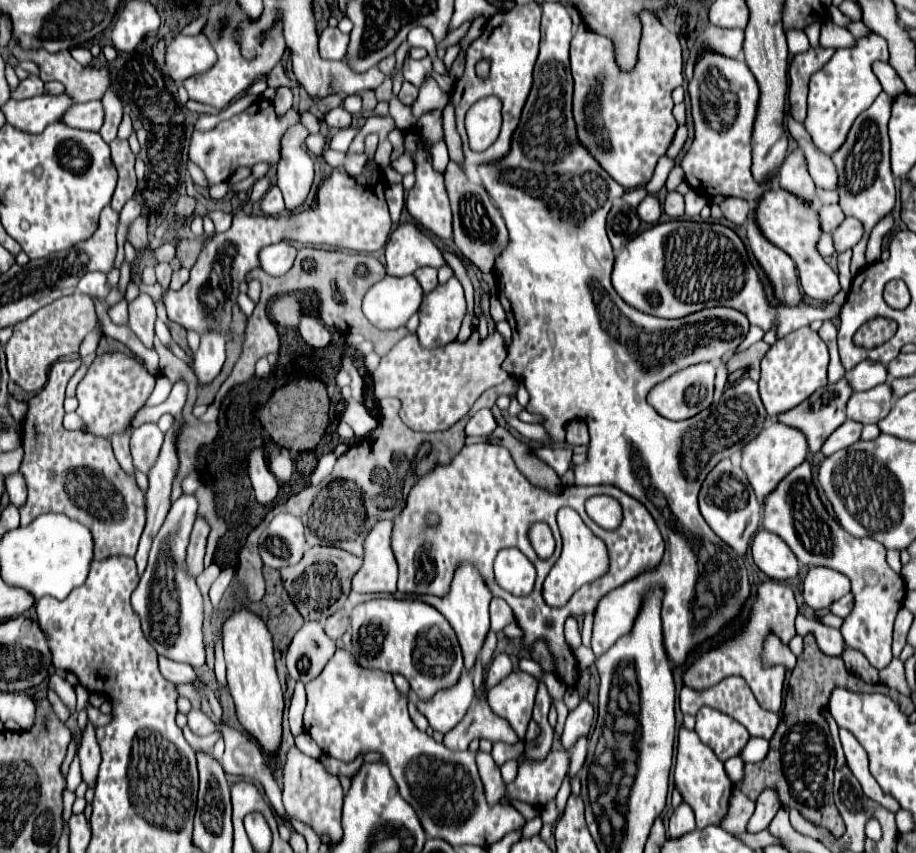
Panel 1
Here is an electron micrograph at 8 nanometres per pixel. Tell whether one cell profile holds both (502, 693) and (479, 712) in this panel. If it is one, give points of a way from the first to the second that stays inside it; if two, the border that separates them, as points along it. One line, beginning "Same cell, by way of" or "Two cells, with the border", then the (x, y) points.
Two cells, with the border (486, 692), (491, 710), (511, 725), (520, 741)

